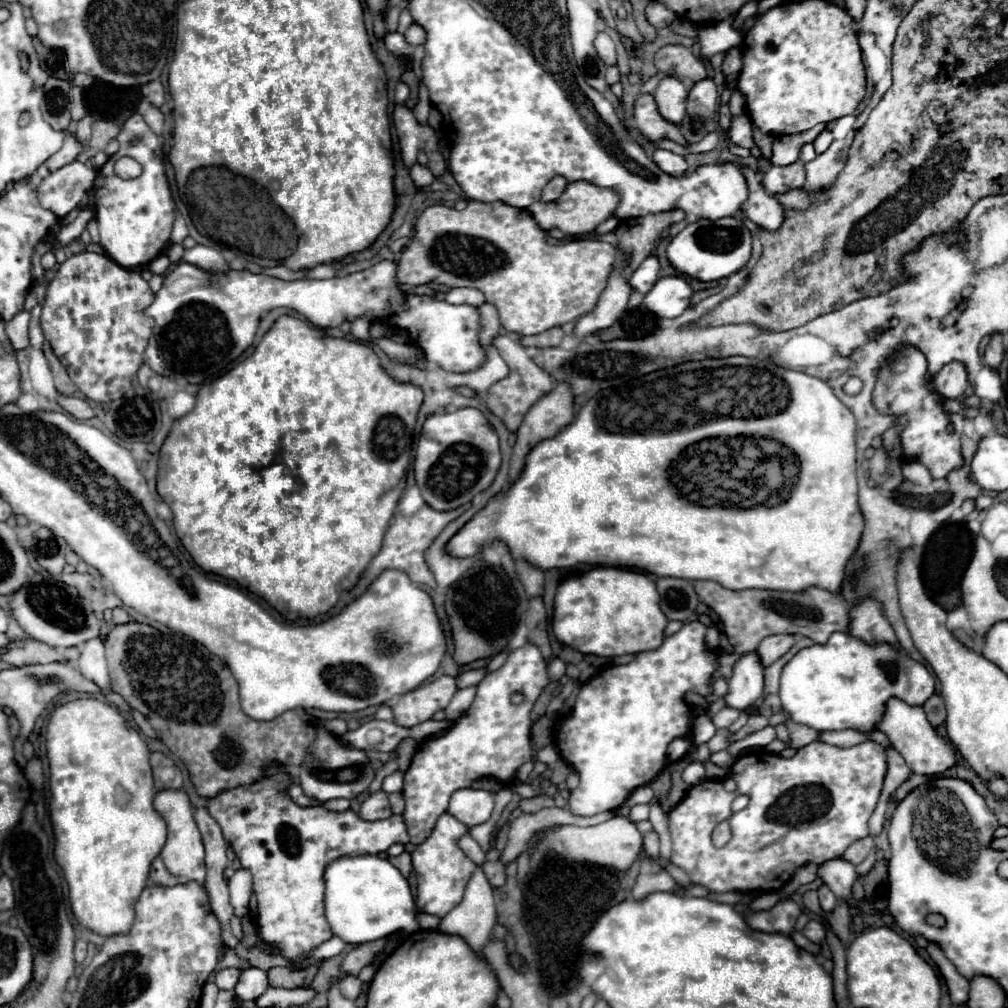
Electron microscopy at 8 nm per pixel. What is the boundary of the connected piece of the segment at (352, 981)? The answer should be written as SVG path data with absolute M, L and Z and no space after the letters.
M345 976L341 980L341 994L345 998L349 998L349 1000L355 1000L359 996L359 992L361 992L361 986L363 984L361 984L361 980L357 976Z

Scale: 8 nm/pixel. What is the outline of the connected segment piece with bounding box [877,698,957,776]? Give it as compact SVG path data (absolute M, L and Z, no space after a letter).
M891 698L887 702L887 712L881 724L877 726L881 732L885 732L893 744L893 748L905 758L913 774L921 776L935 776L943 774L947 768L957 764L957 754L951 742L943 742L935 728L927 722L927 716L921 706L909 706L899 698Z

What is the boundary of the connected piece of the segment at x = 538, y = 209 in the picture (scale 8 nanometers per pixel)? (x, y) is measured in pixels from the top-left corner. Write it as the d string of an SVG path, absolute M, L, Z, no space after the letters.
M571 182L555 202L531 204L527 212L533 216L535 224L545 232L559 228L565 234L587 234L595 230L601 222L605 222L609 216L613 216L617 204L619 204L619 194L611 188L599 188L589 182Z

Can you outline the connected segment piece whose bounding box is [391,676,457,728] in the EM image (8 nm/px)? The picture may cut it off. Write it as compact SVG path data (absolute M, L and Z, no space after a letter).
M441 676L421 684L417 690L399 696L397 702L391 706L395 724L401 724L403 728L413 728L429 720L435 712L447 708L455 692L457 686L455 686L455 678L451 676Z

